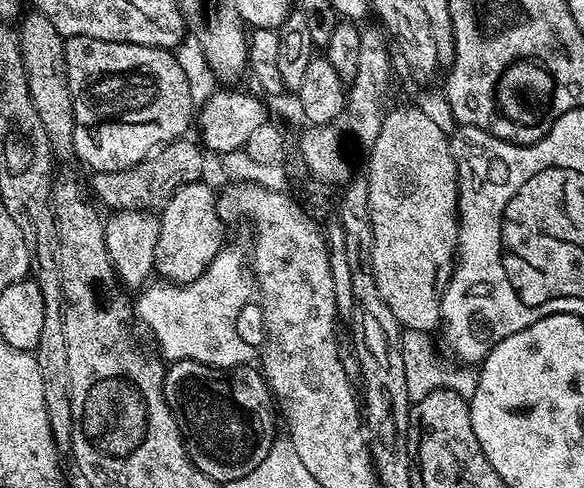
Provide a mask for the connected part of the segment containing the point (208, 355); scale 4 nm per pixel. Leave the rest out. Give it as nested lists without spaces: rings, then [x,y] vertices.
[[[222,247],[221,253],[213,259],[211,266],[207,266],[207,270],[203,270],[203,274],[199,274],[199,278],[195,278],[195,282],[190,284],[150,283],[138,295],[142,296],[138,298],[137,304],[135,300],[136,319],[138,316],[149,327],[149,332],[153,335],[154,342],[157,343],[158,350],[156,349],[156,351],[166,361],[194,360],[200,364],[206,364],[211,370],[228,370],[254,363],[255,352],[253,356],[252,346],[241,337],[241,332],[237,329],[237,319],[240,318],[245,303],[252,296],[254,299],[255,296],[253,269],[246,249],[244,252],[241,248],[229,247]]]

